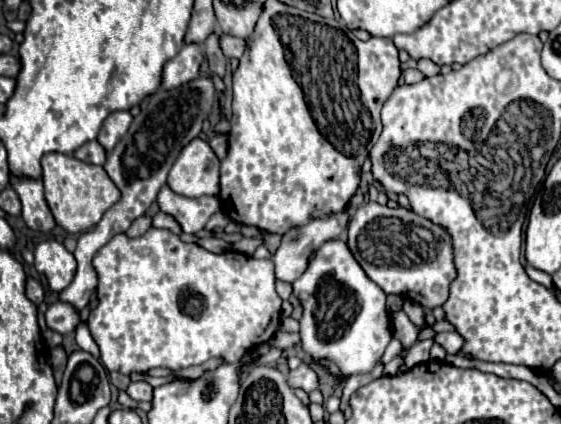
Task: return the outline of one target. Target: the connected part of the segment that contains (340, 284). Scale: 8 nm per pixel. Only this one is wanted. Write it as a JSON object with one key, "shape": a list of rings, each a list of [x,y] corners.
{"shape":[[[330,240],[330,244],[322,244],[316,258],[292,286],[294,296],[304,306],[304,314],[300,318],[304,352],[308,352],[314,360],[330,358],[344,376],[372,372],[392,338],[386,294],[366,276],[366,272],[362,272],[360,264],[346,248],[346,242]]]}

